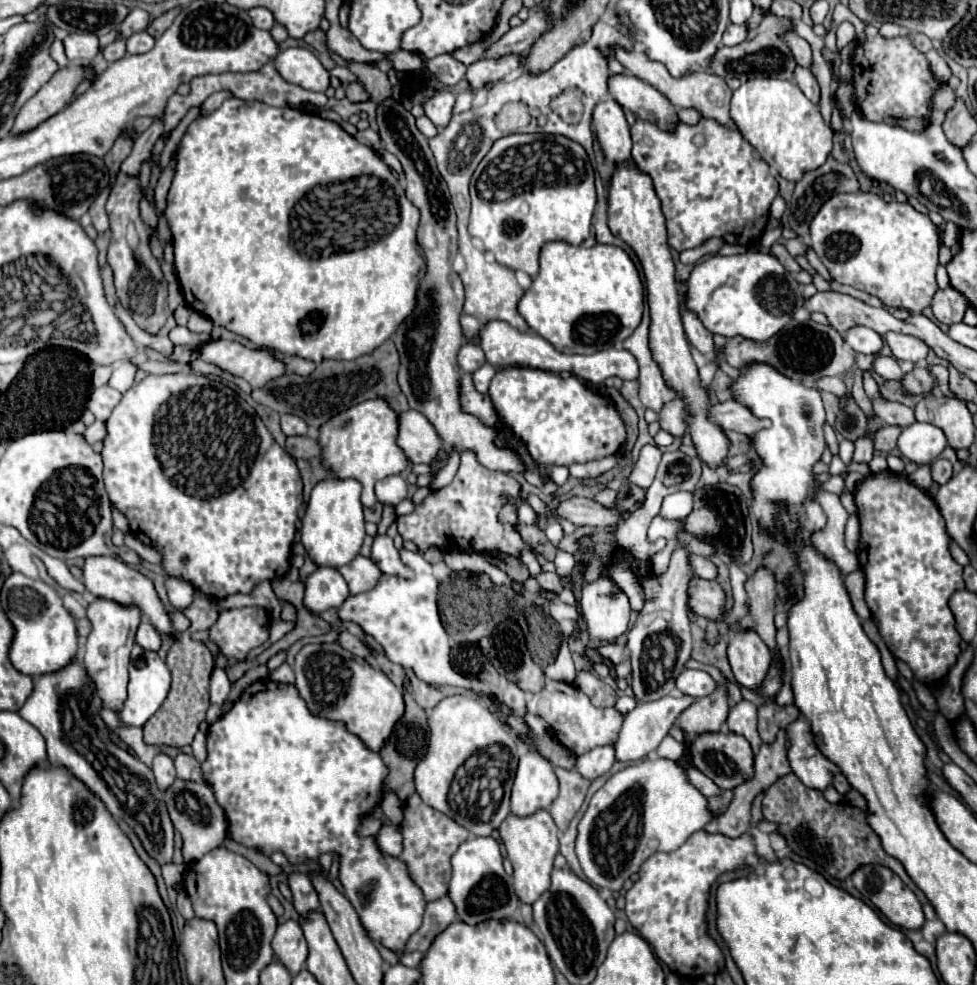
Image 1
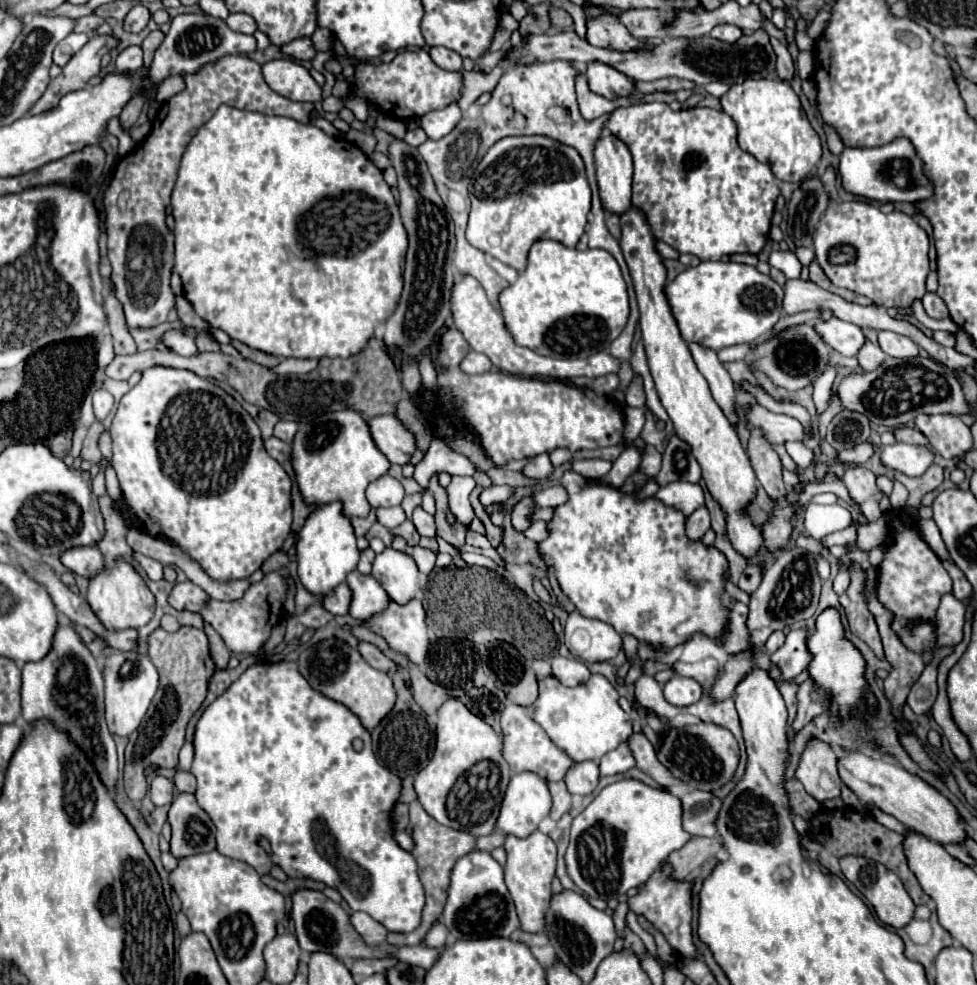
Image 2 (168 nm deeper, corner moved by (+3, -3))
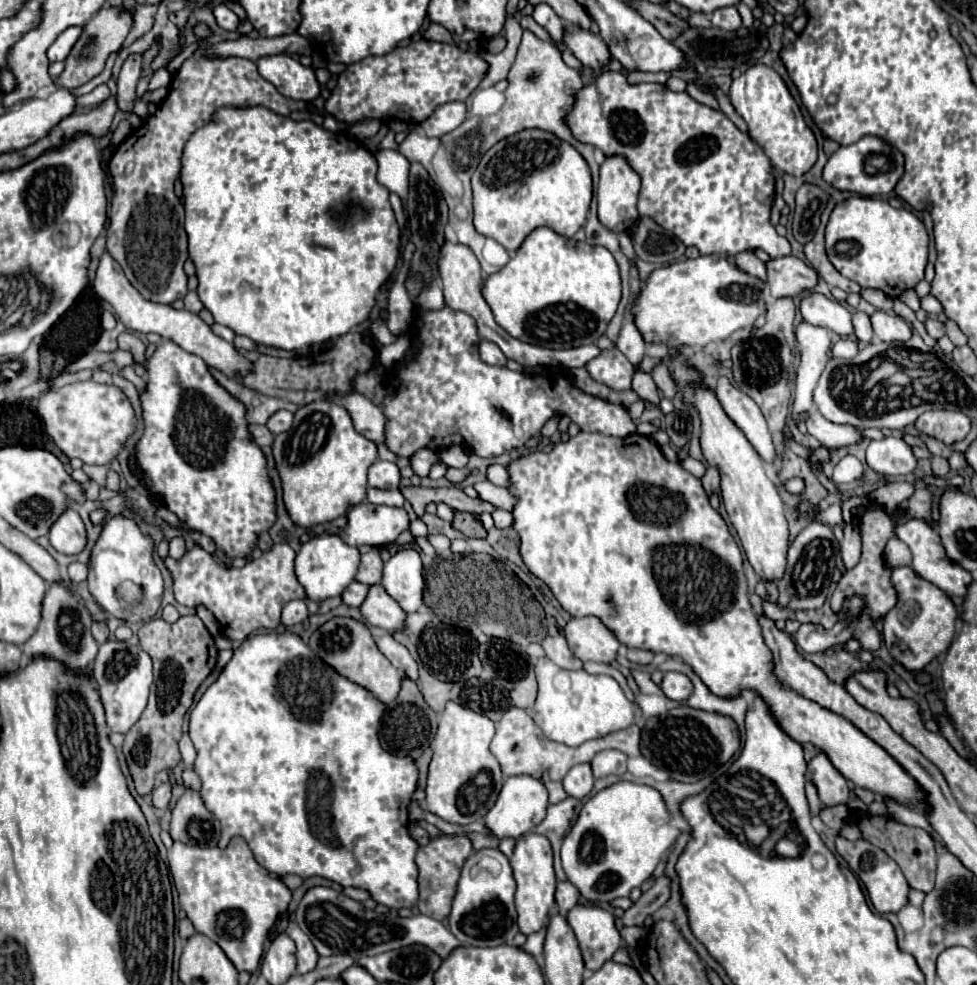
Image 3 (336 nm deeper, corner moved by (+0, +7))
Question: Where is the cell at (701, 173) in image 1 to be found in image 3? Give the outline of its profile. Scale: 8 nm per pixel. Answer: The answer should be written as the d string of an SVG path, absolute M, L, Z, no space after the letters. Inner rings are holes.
M603 71L599 77L595 77L593 83L583 85L579 91L575 91L575 103L567 111L565 123L567 123L569 131L575 135L577 141L587 143L587 145L593 145L595 149L601 149L605 157L619 155L619 157L627 159L627 163L631 165L631 169L641 177L641 190L637 202L639 215L641 217L655 219L655 223L659 223L663 229L673 231L687 247L693 245L693 247L699 249L701 255L723 255L723 259L733 259L735 255L739 255L743 251L753 251L753 249L763 249L765 253L775 255L775 257L791 255L789 241L785 237L779 237L777 231L775 231L775 227L769 221L769 213L771 213L771 205L773 205L773 197L775 197L775 179L771 175L771 163L769 163L767 155L763 153L763 149L749 135L741 133L735 127L735 123L729 117L725 117L721 111L715 111L715 109L711 109L711 107L695 101L687 93L675 93L675 91L667 89L665 85L659 85L659 83L631 85L631 83L627 83L627 77L623 73Z

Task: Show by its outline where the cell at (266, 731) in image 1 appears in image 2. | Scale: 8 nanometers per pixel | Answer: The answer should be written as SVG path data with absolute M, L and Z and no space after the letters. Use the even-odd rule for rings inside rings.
M282 661L282 663L256 663L248 667L238 681L234 681L214 703L206 707L202 713L198 725L196 725L196 735L194 735L194 763L192 763L192 775L198 779L198 789L196 789L196 799L198 805L210 815L210 819L216 825L216 843L218 851L226 857L244 861L256 869L256 873L266 875L270 873L272 863L278 863L288 877L310 877L316 881L326 883L328 887L334 887L340 891L344 901L352 911L364 911L378 923L382 923L388 931L394 933L410 933L420 927L422 921L422 909L424 909L424 889L416 873L416 861L414 857L400 849L398 843L392 837L392 807L394 801L400 795L400 777L384 769L374 753L372 753L372 743L370 743L370 733L360 725L358 717L354 717L344 705L316 693L308 681L298 673L296 663ZM360 737L364 741L362 751L354 751L352 741ZM260 839L268 839L272 847L272 857L266 855L266 851L258 845Z

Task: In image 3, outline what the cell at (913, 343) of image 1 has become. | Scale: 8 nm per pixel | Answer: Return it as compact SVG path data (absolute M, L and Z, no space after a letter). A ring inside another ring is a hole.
M875 311L871 315L871 325L873 333L881 341L907 341L911 339L911 327L899 317L899 315L889 315L885 311Z

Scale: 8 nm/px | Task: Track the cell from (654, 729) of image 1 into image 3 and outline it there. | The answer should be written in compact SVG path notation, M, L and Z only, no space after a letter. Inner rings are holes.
M615 749L599 751L591 759L591 769L593 769L595 779L607 777L607 775L623 775L627 771L627 755Z

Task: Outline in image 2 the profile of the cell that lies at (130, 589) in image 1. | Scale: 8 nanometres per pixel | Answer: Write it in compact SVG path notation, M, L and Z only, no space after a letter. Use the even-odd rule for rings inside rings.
M76 547L60 555L62 563L76 575L92 579L96 573L102 573L106 569L104 557L98 547Z

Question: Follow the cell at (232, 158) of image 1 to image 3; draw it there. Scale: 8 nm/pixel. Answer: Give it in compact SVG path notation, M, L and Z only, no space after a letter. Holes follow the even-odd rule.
M223 107L217 111L209 125L197 129L183 151L181 183L185 195L185 231L189 237L189 257L195 263L199 279L197 293L203 305L211 311L215 323L227 325L237 335L245 335L259 345L293 351L345 335L351 327L369 319L369 313L375 305L375 295L393 273L399 253L399 225L389 203L389 191L381 183L377 183L375 173L377 161L373 153L369 153L361 143L351 141L345 135L325 131L313 121L293 121L289 117L275 115L265 107Z

